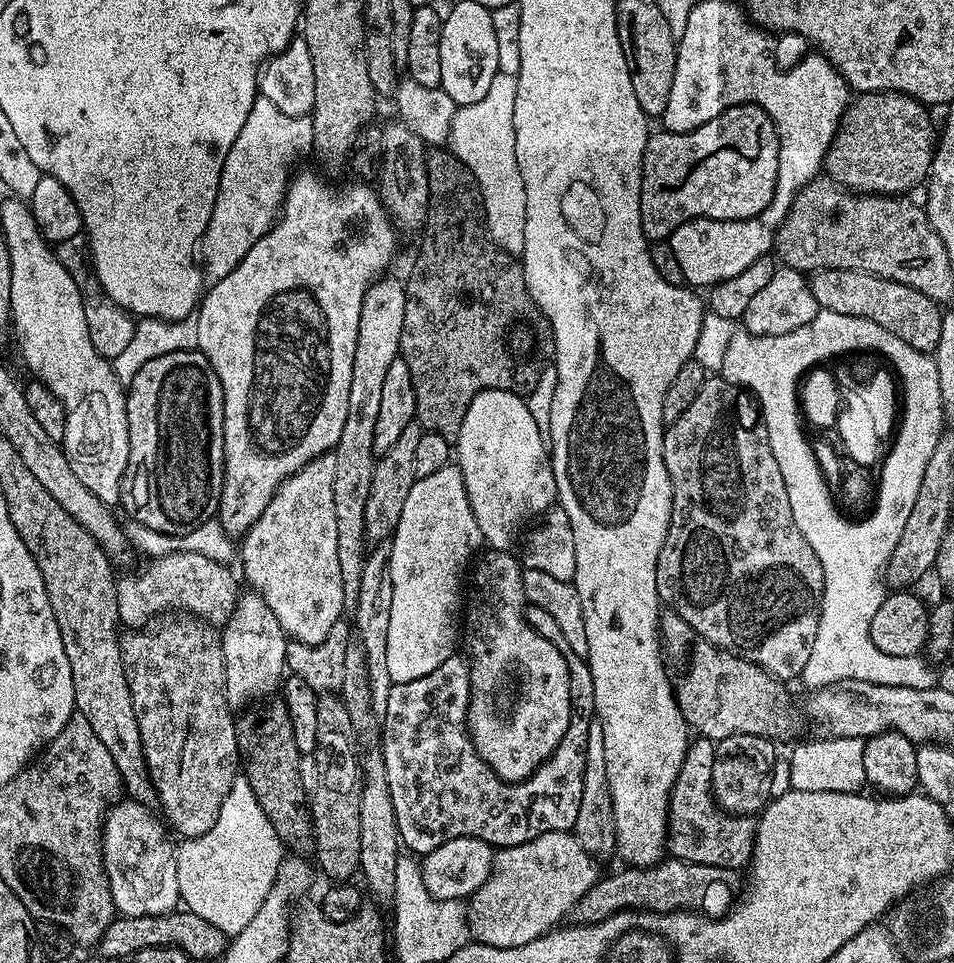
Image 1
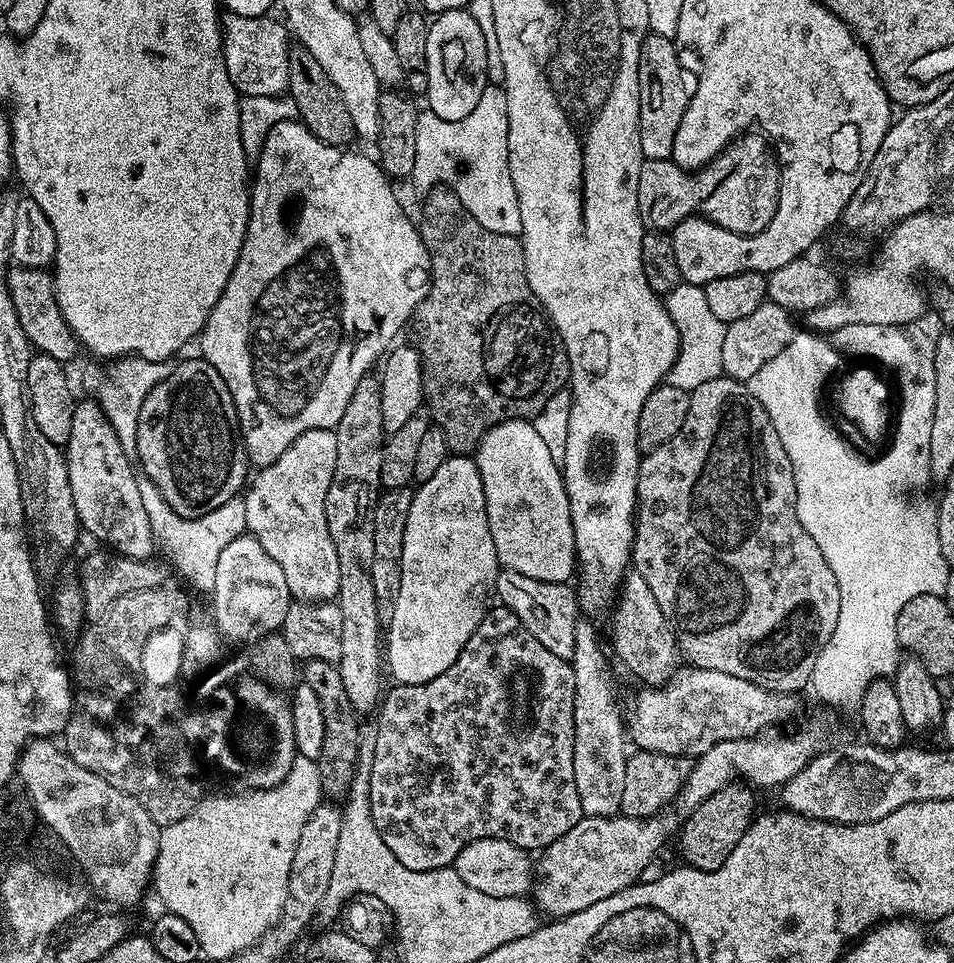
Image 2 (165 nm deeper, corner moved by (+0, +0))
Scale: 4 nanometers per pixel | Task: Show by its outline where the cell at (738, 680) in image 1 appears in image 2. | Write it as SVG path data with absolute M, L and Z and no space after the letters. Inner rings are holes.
M632 570L625 575L611 612L612 648L617 658L641 680L641 685L659 686L666 683L678 671L682 660L680 647L676 645L672 625L658 606L658 598L654 598L650 586L646 586L646 578L642 578L642 574Z

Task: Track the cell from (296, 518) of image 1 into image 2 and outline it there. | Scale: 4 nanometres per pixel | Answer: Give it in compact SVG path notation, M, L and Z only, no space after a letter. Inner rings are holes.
M315 428L304 432L273 464L259 469L251 477L242 496L246 506L247 531L258 538L258 542L262 542L262 550L266 550L266 554L270 554L270 558L282 566L286 586L290 586L296 600L332 602L338 596L338 555L326 526L326 490L330 490L330 478L334 478L334 462L338 462L335 431Z

